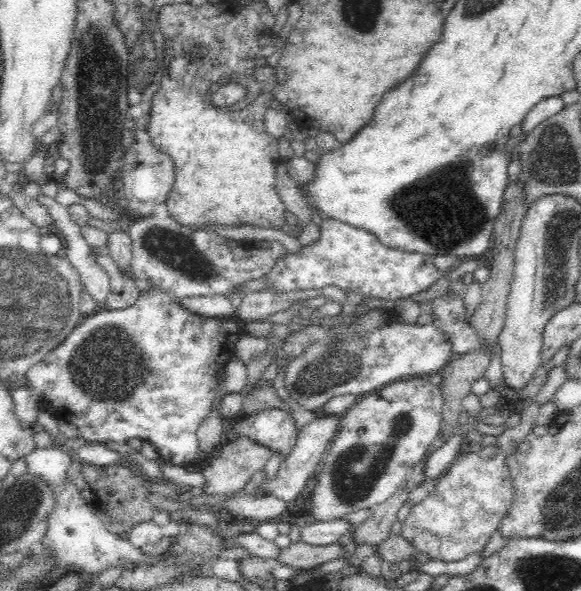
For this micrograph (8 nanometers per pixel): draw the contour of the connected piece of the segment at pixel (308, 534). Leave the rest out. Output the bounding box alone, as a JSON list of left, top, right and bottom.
[300,519,354,547]

